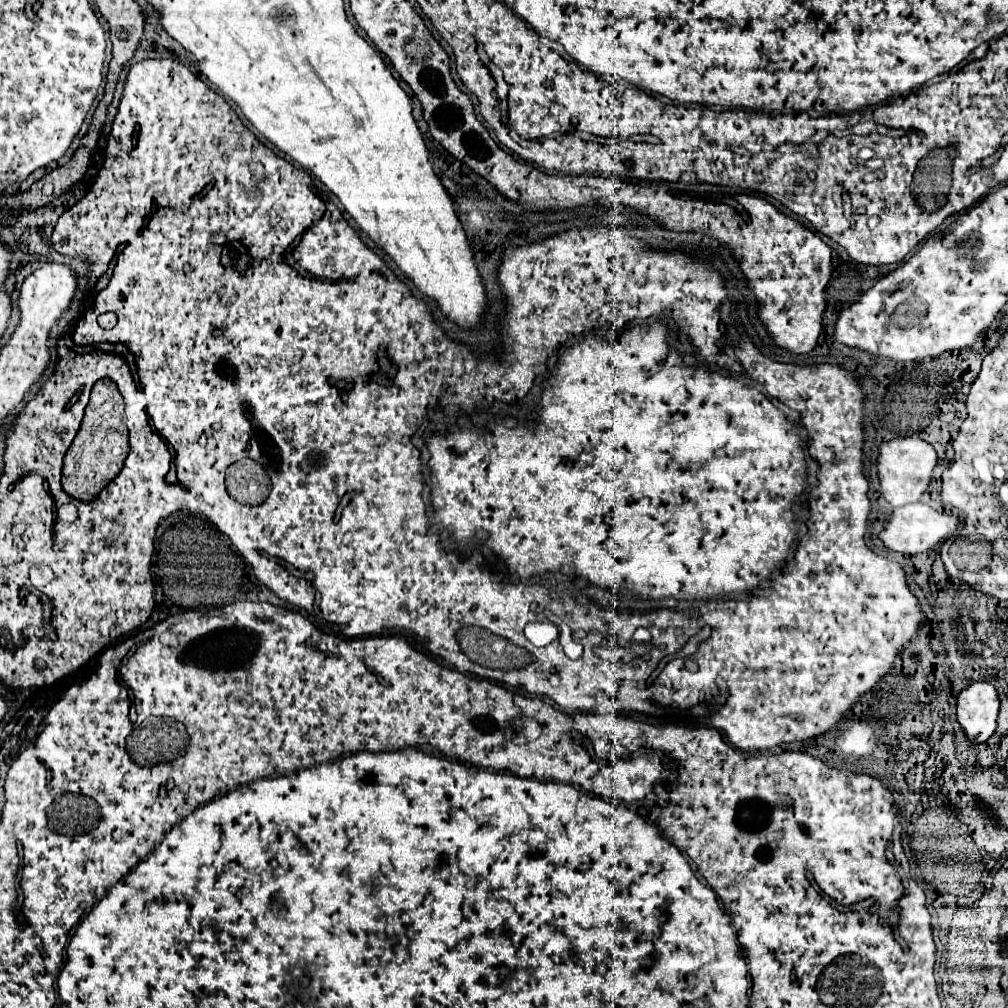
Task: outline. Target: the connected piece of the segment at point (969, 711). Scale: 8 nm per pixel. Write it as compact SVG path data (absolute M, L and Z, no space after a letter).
M974 682L958 694L958 722L972 742L986 742L996 730L1000 696L994 684Z

